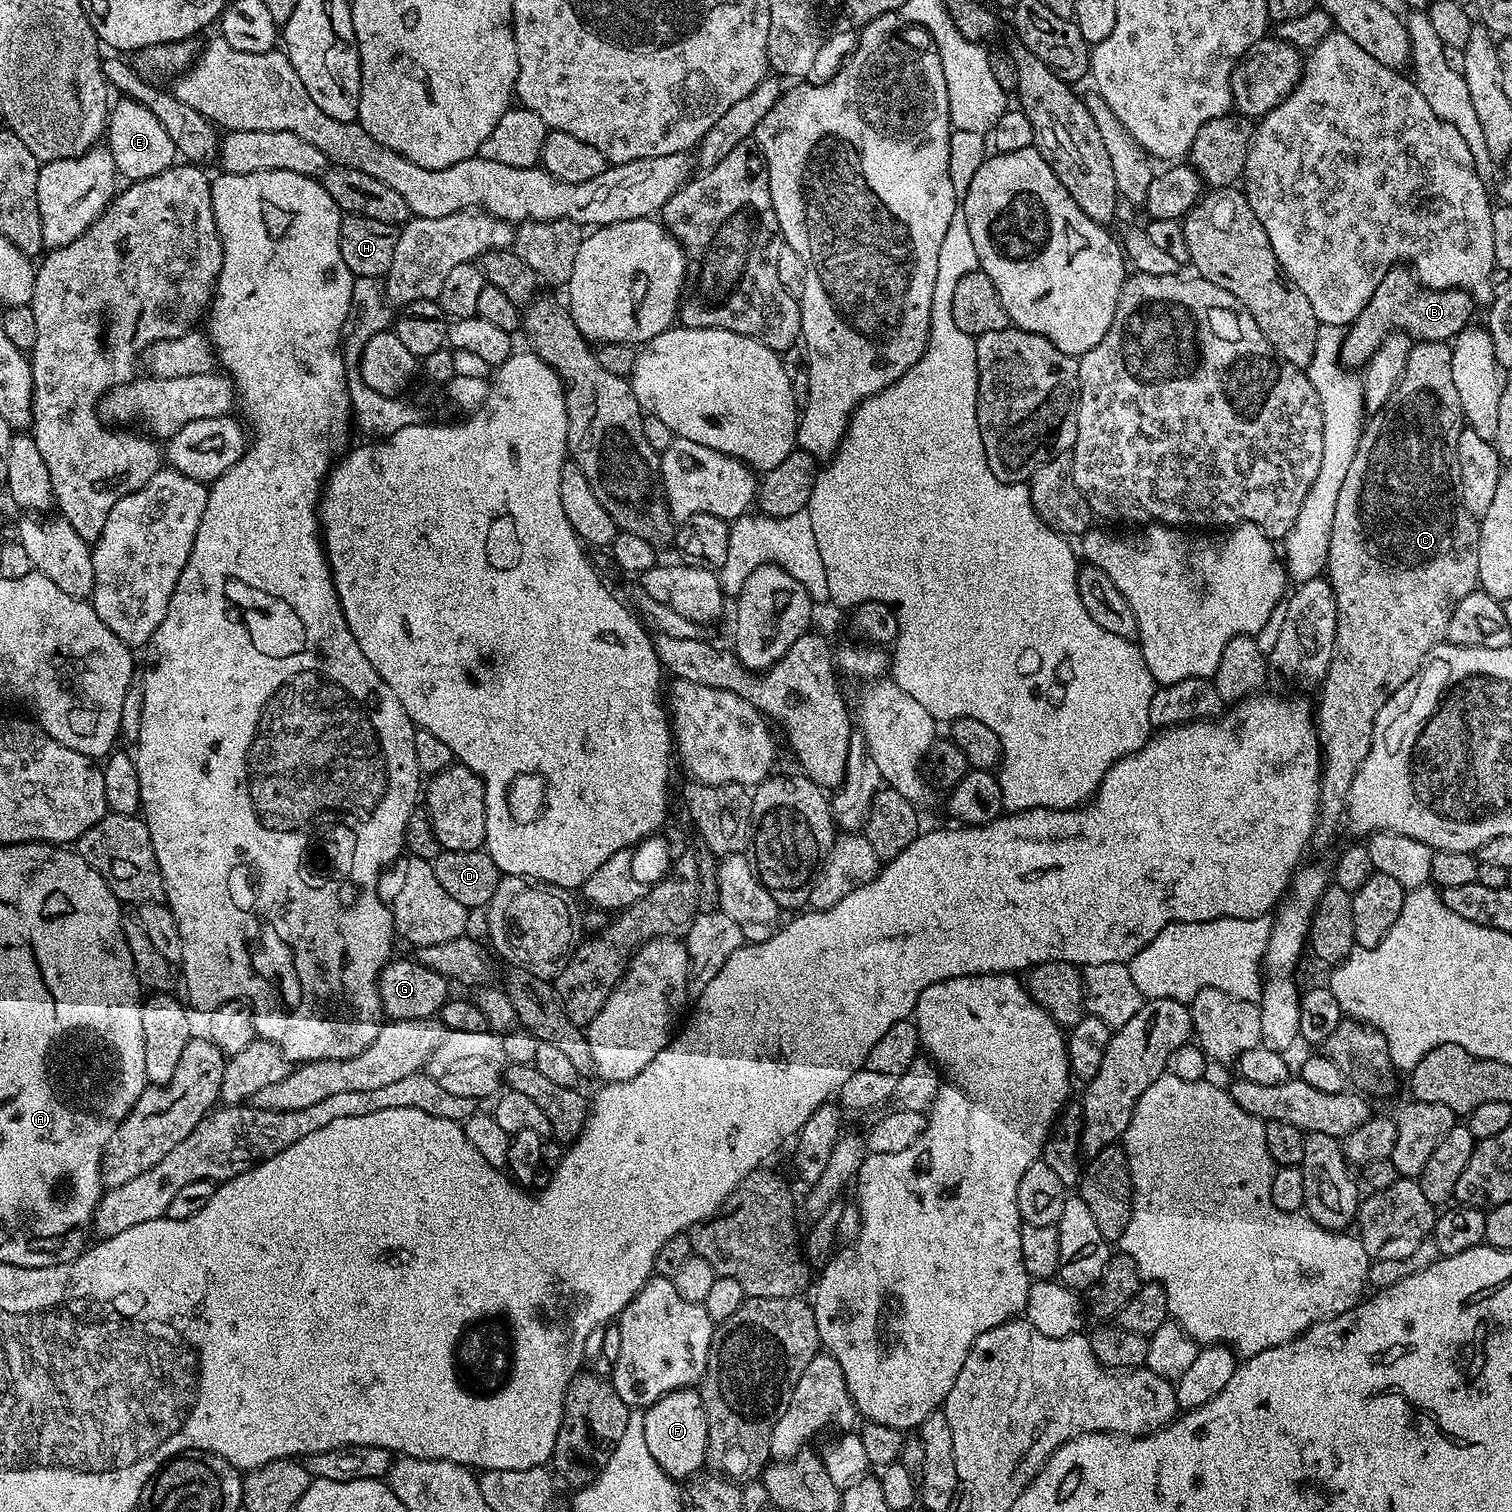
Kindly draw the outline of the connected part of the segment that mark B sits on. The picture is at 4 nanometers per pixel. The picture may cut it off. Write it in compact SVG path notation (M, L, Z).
M1397 266L1389 270L1386 278L1378 282L1378 290L1366 302L1358 318L1347 325L1344 340L1340 343L1340 358L1345 365L1363 365L1374 354L1374 350L1392 332L1407 332L1413 341L1451 341L1473 323L1474 301L1461 288L1434 290L1426 288L1416 279L1411 267Z

